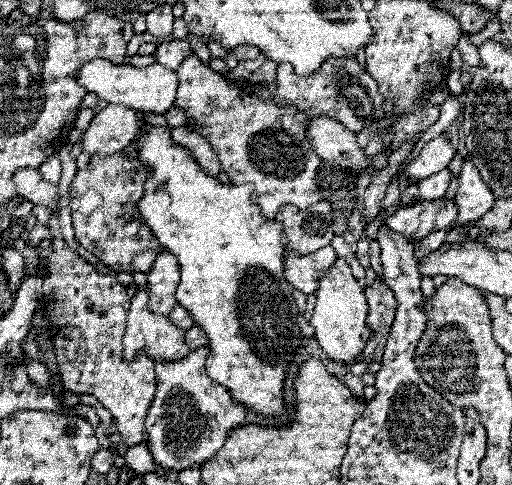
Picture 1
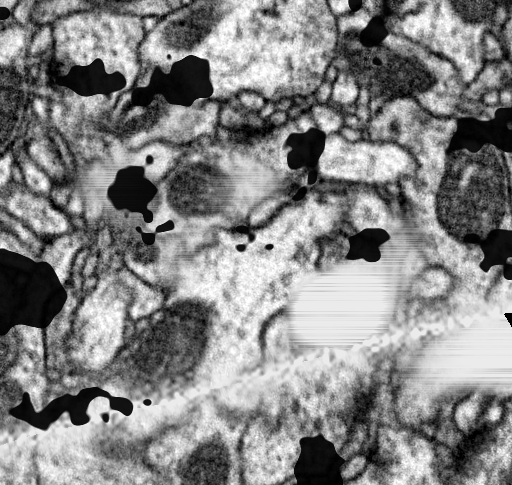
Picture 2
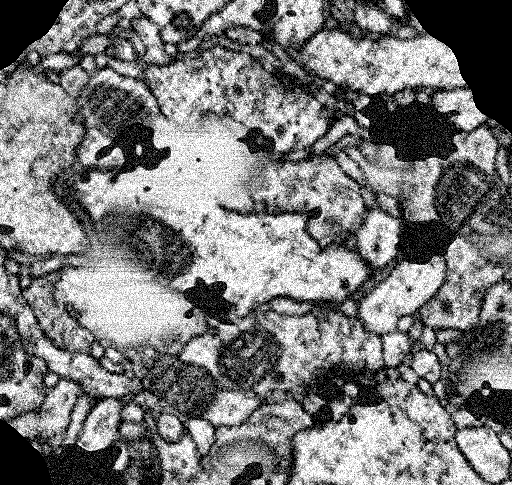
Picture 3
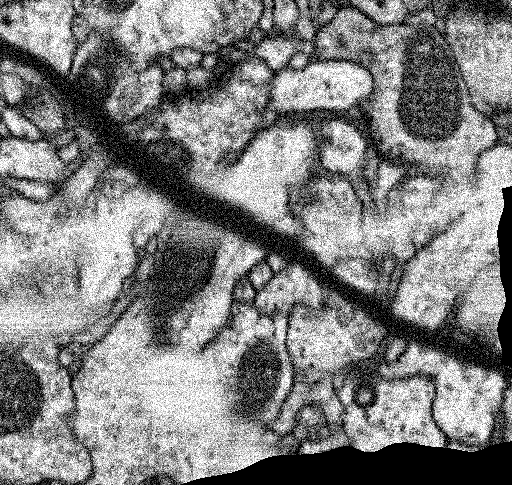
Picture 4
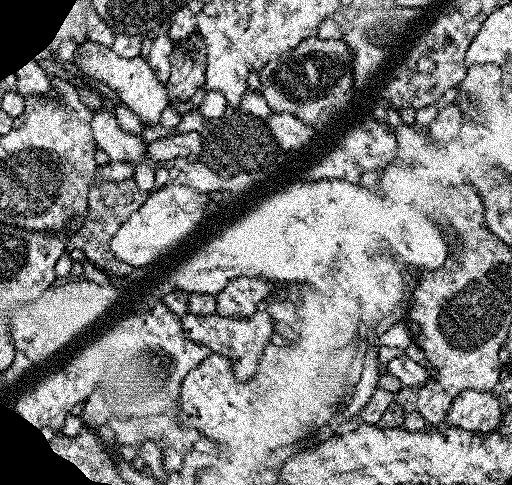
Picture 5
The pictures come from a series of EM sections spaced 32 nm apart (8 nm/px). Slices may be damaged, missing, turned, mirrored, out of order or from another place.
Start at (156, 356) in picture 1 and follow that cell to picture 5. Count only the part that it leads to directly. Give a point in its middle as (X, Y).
(236, 343)

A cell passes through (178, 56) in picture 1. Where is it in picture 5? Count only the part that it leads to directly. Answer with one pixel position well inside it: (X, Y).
(413, 146)

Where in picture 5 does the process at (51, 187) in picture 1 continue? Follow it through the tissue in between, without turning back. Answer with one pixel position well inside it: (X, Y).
(408, 372)

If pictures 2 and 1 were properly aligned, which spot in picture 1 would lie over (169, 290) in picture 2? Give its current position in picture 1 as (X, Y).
(280, 257)

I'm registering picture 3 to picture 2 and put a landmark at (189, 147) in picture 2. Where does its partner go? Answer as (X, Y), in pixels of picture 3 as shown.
(262, 401)

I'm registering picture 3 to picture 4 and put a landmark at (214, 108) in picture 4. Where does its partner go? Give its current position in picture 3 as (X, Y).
(324, 354)

